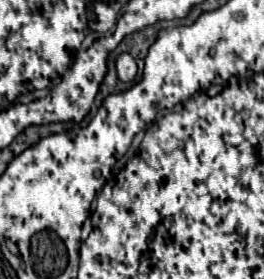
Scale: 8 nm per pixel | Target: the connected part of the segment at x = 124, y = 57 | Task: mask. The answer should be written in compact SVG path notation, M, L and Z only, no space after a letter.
M121 53L117 57L117 75L121 81L133 81L137 77L137 63L129 53Z

